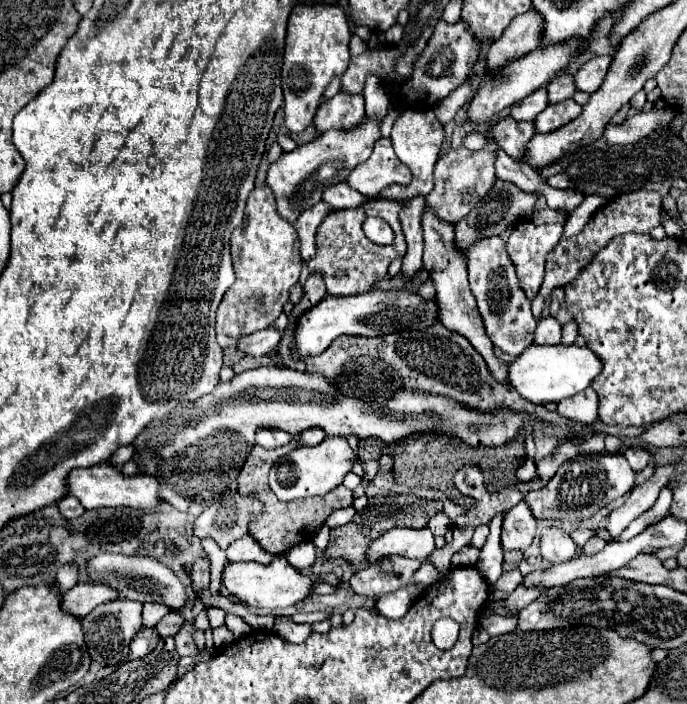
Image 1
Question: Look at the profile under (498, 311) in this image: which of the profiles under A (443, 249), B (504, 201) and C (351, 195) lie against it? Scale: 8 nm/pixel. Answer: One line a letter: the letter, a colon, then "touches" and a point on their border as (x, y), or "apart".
A: touches (477, 306)
B: touches (480, 240)
C: apart

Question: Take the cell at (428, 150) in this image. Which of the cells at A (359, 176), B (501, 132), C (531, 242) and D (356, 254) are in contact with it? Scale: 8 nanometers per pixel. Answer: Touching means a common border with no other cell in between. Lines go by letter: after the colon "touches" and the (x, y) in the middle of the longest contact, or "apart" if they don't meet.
A: touches (401, 163)
B: apart
C: apart
D: touches (389, 199)

